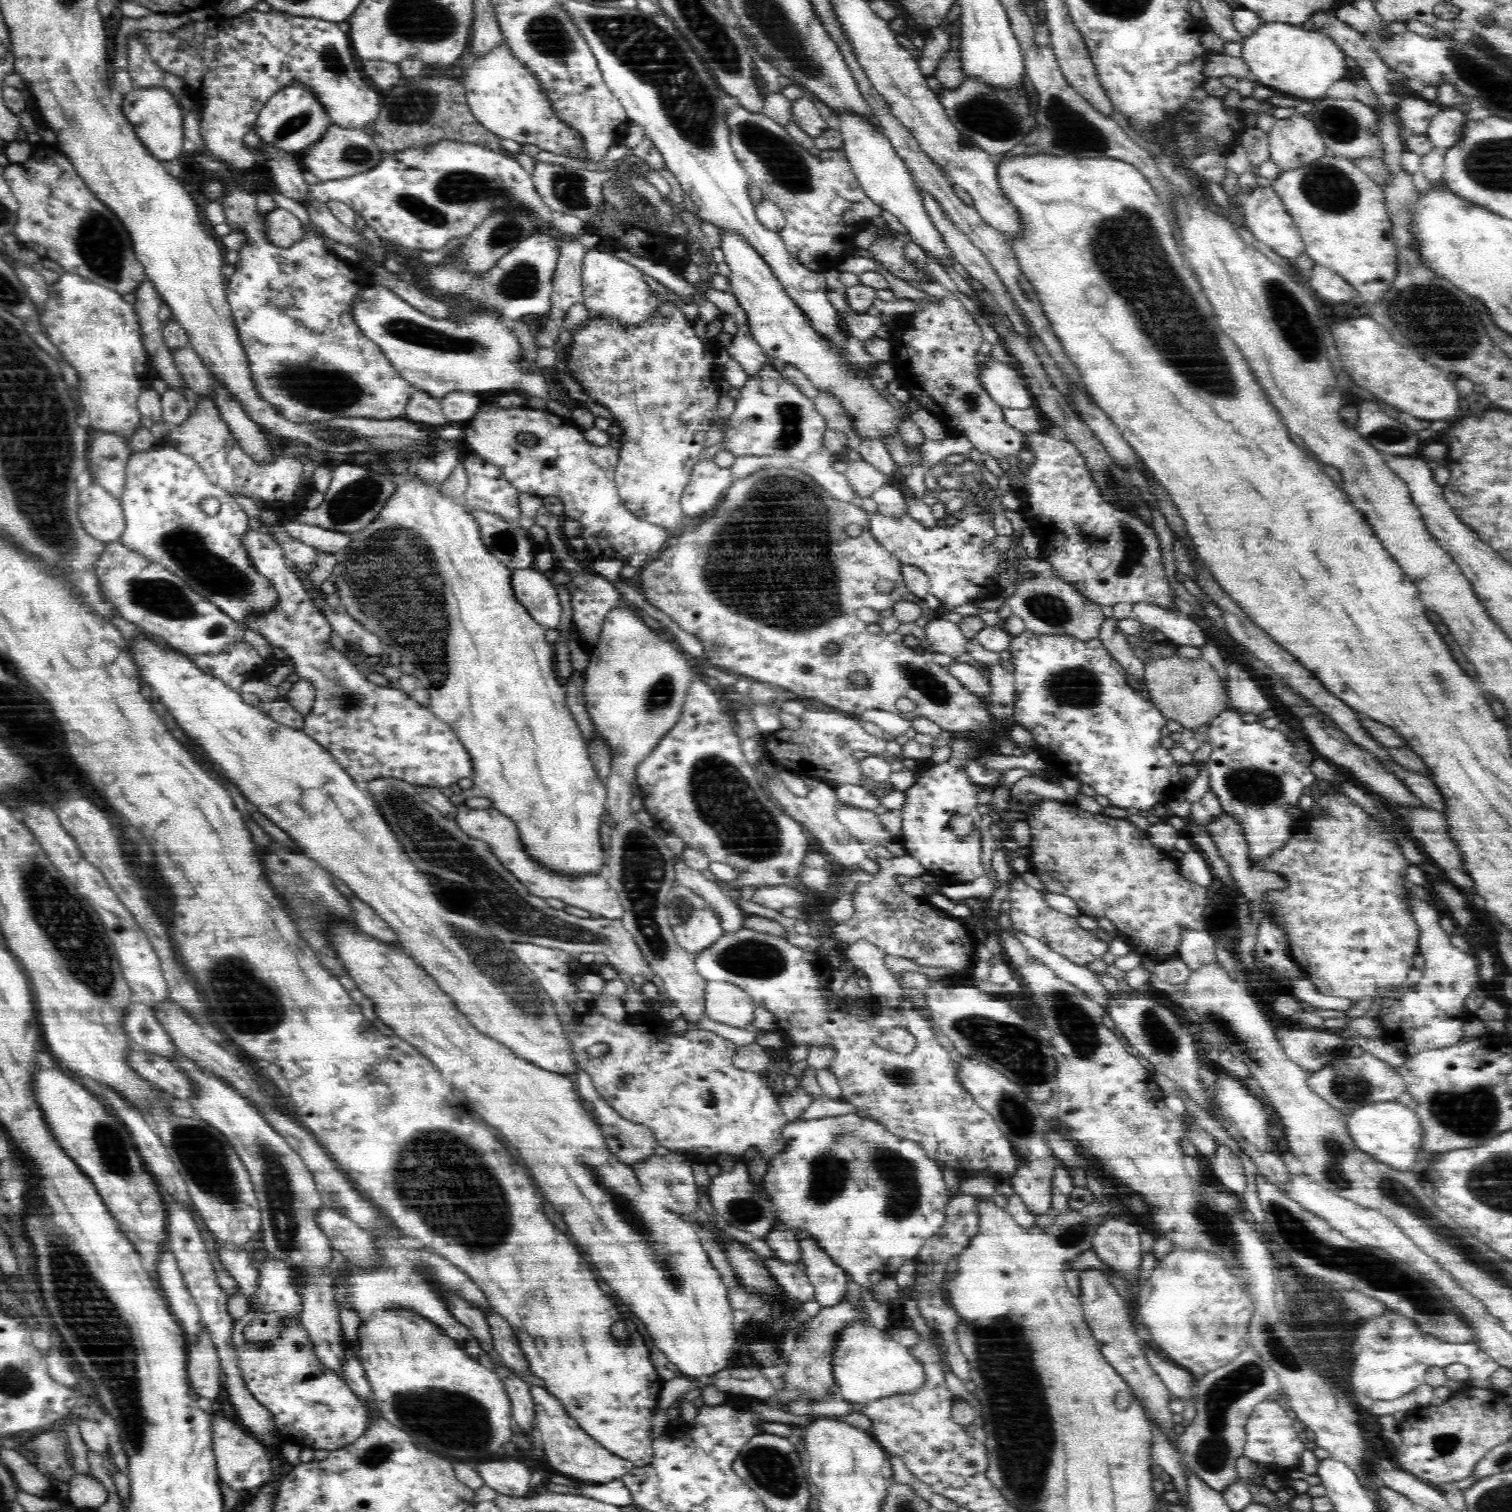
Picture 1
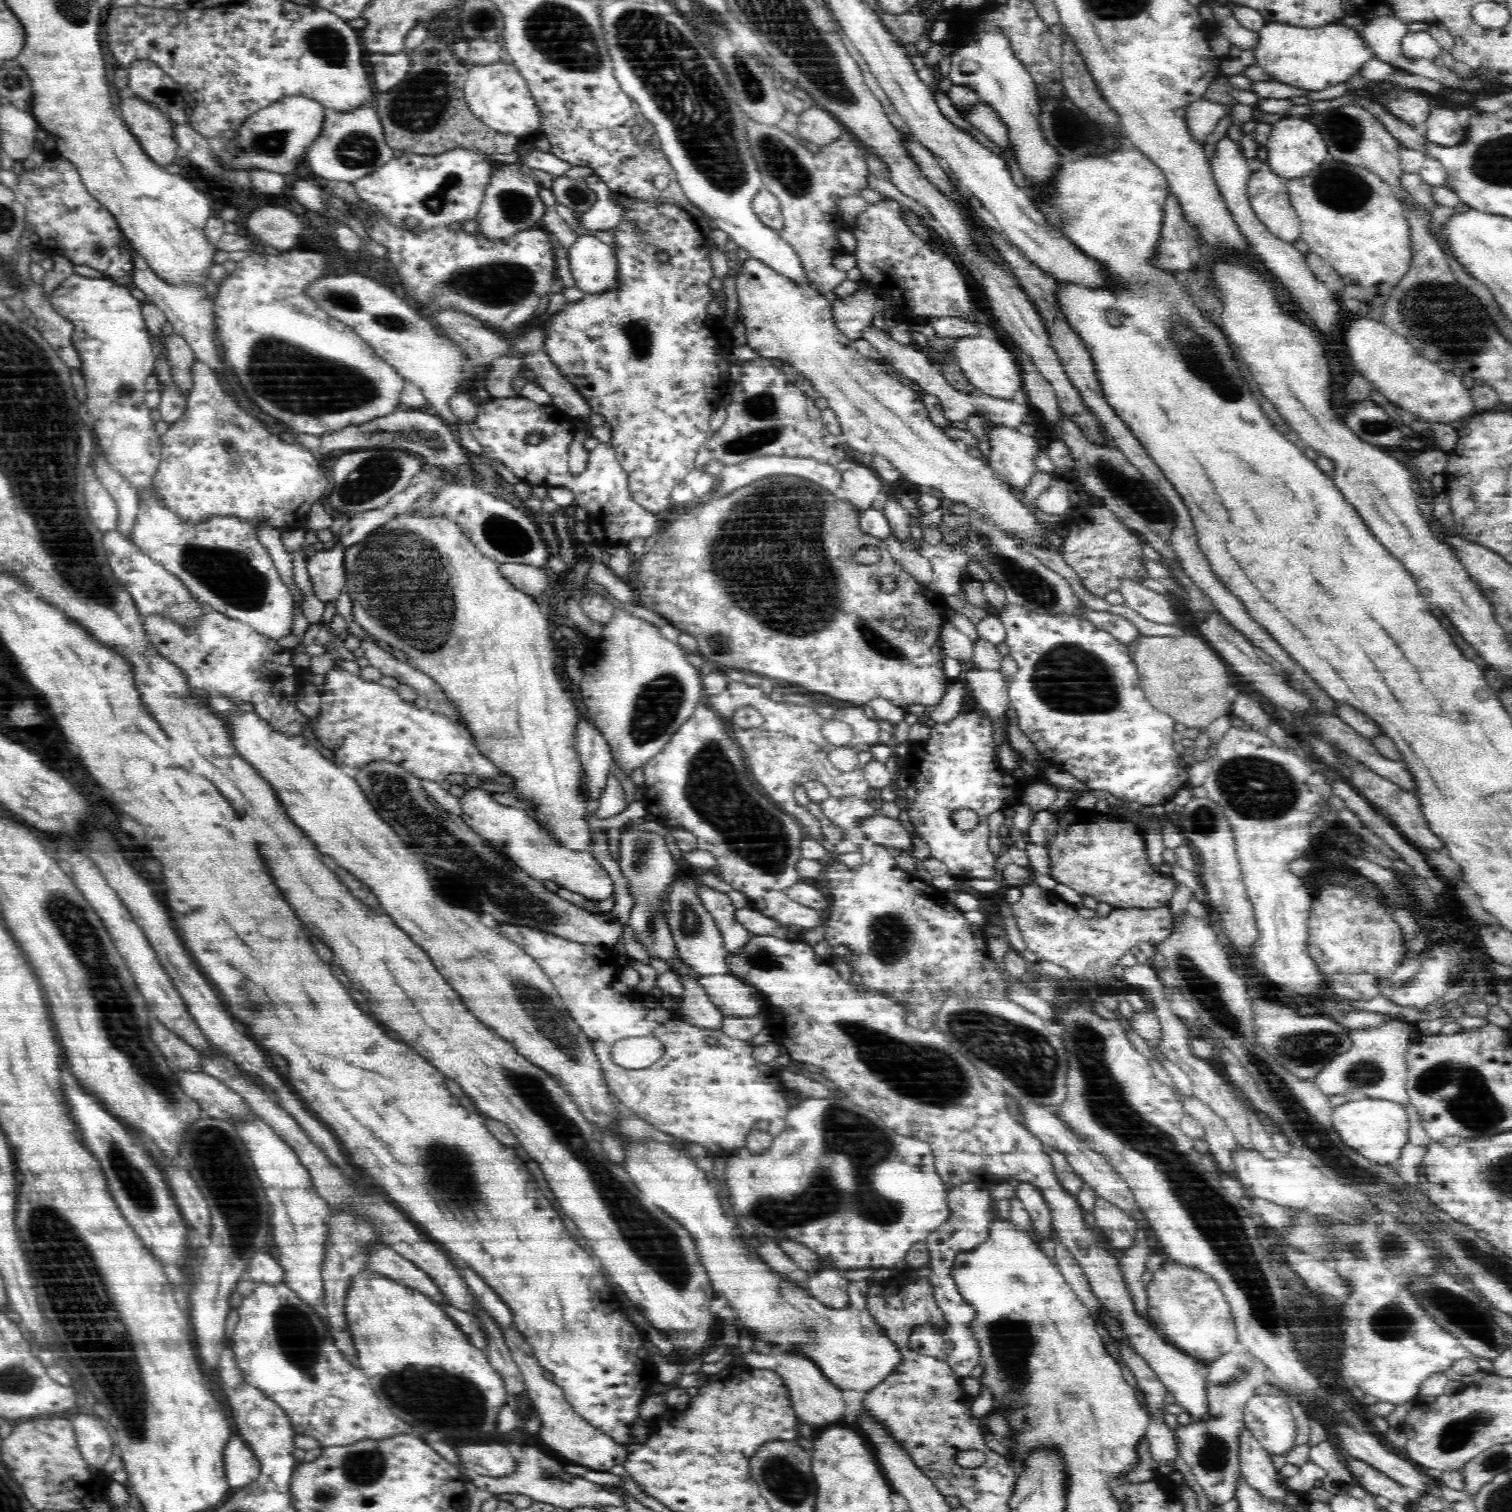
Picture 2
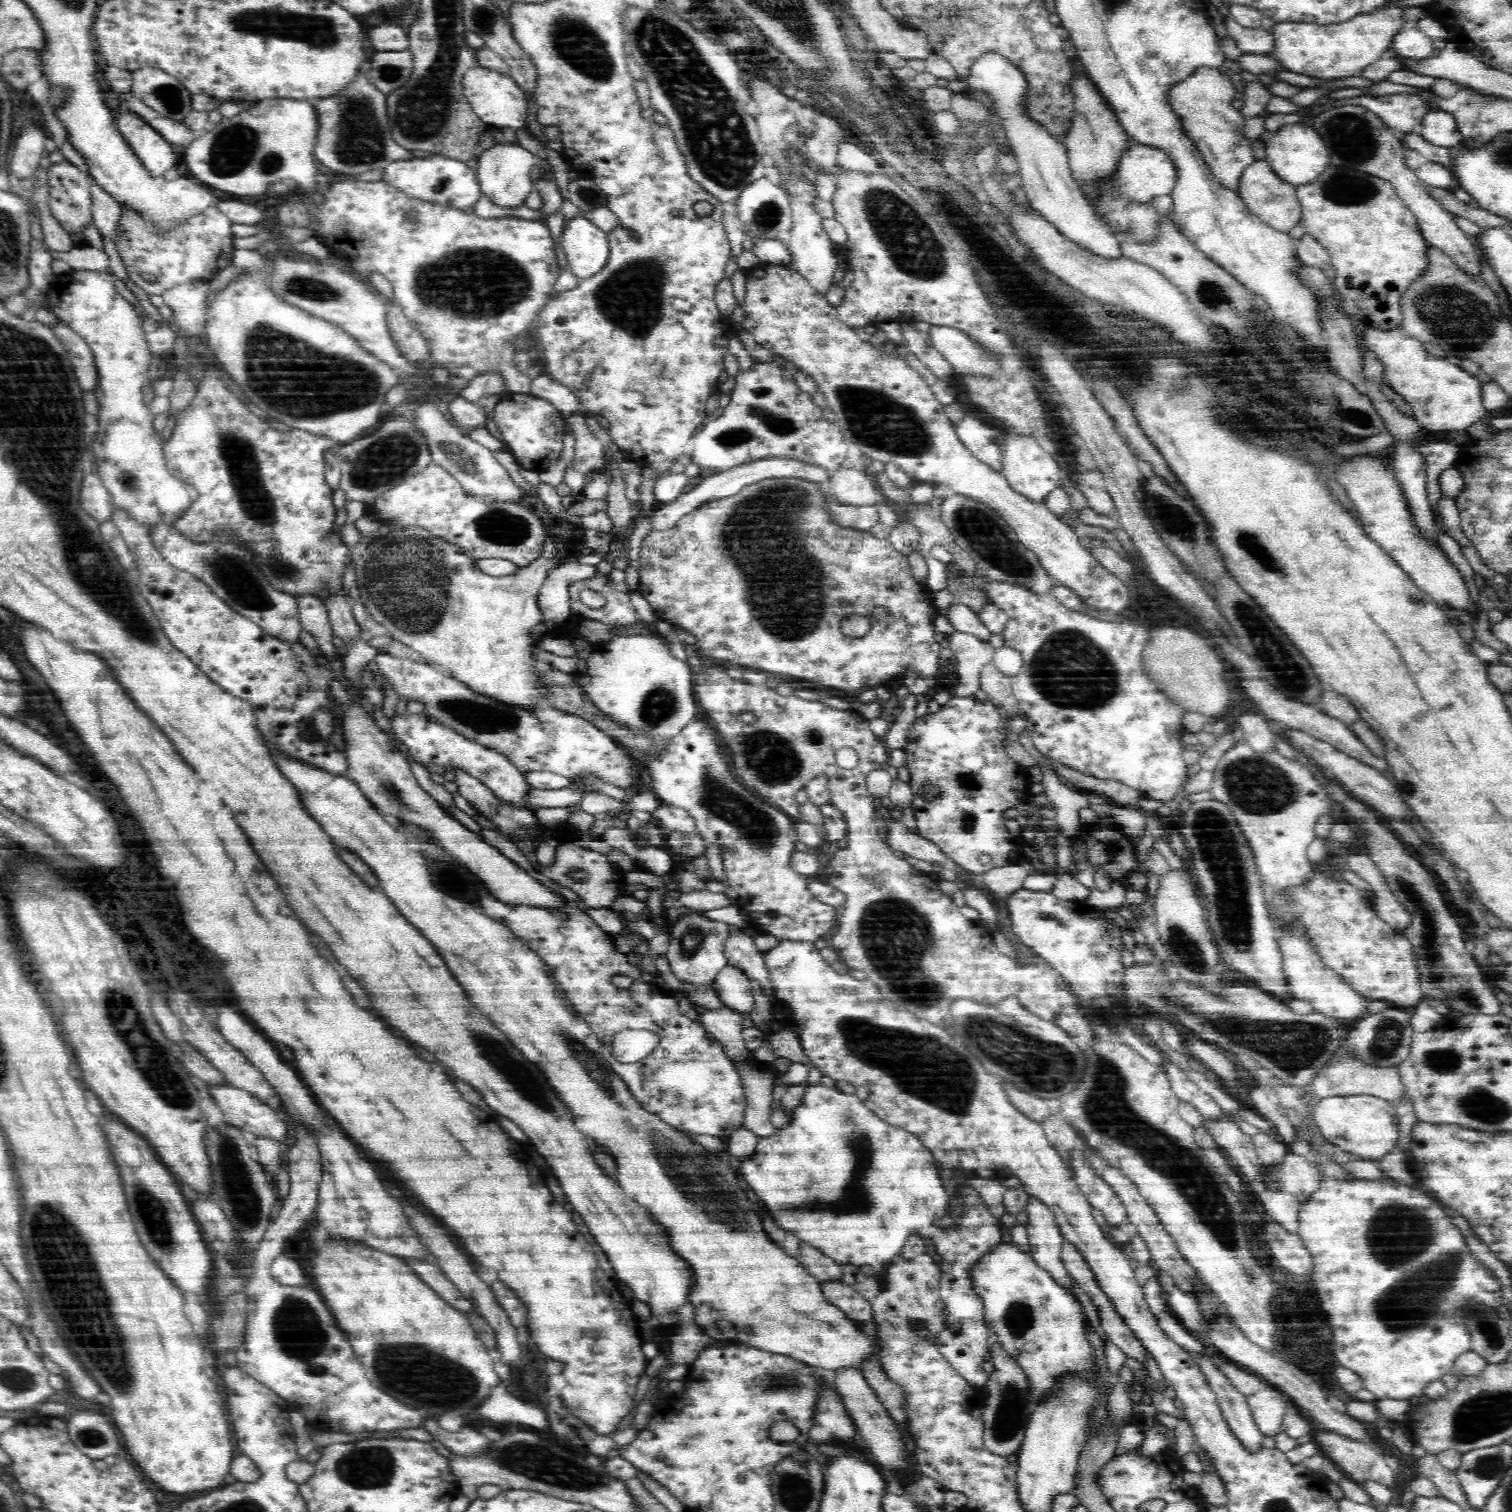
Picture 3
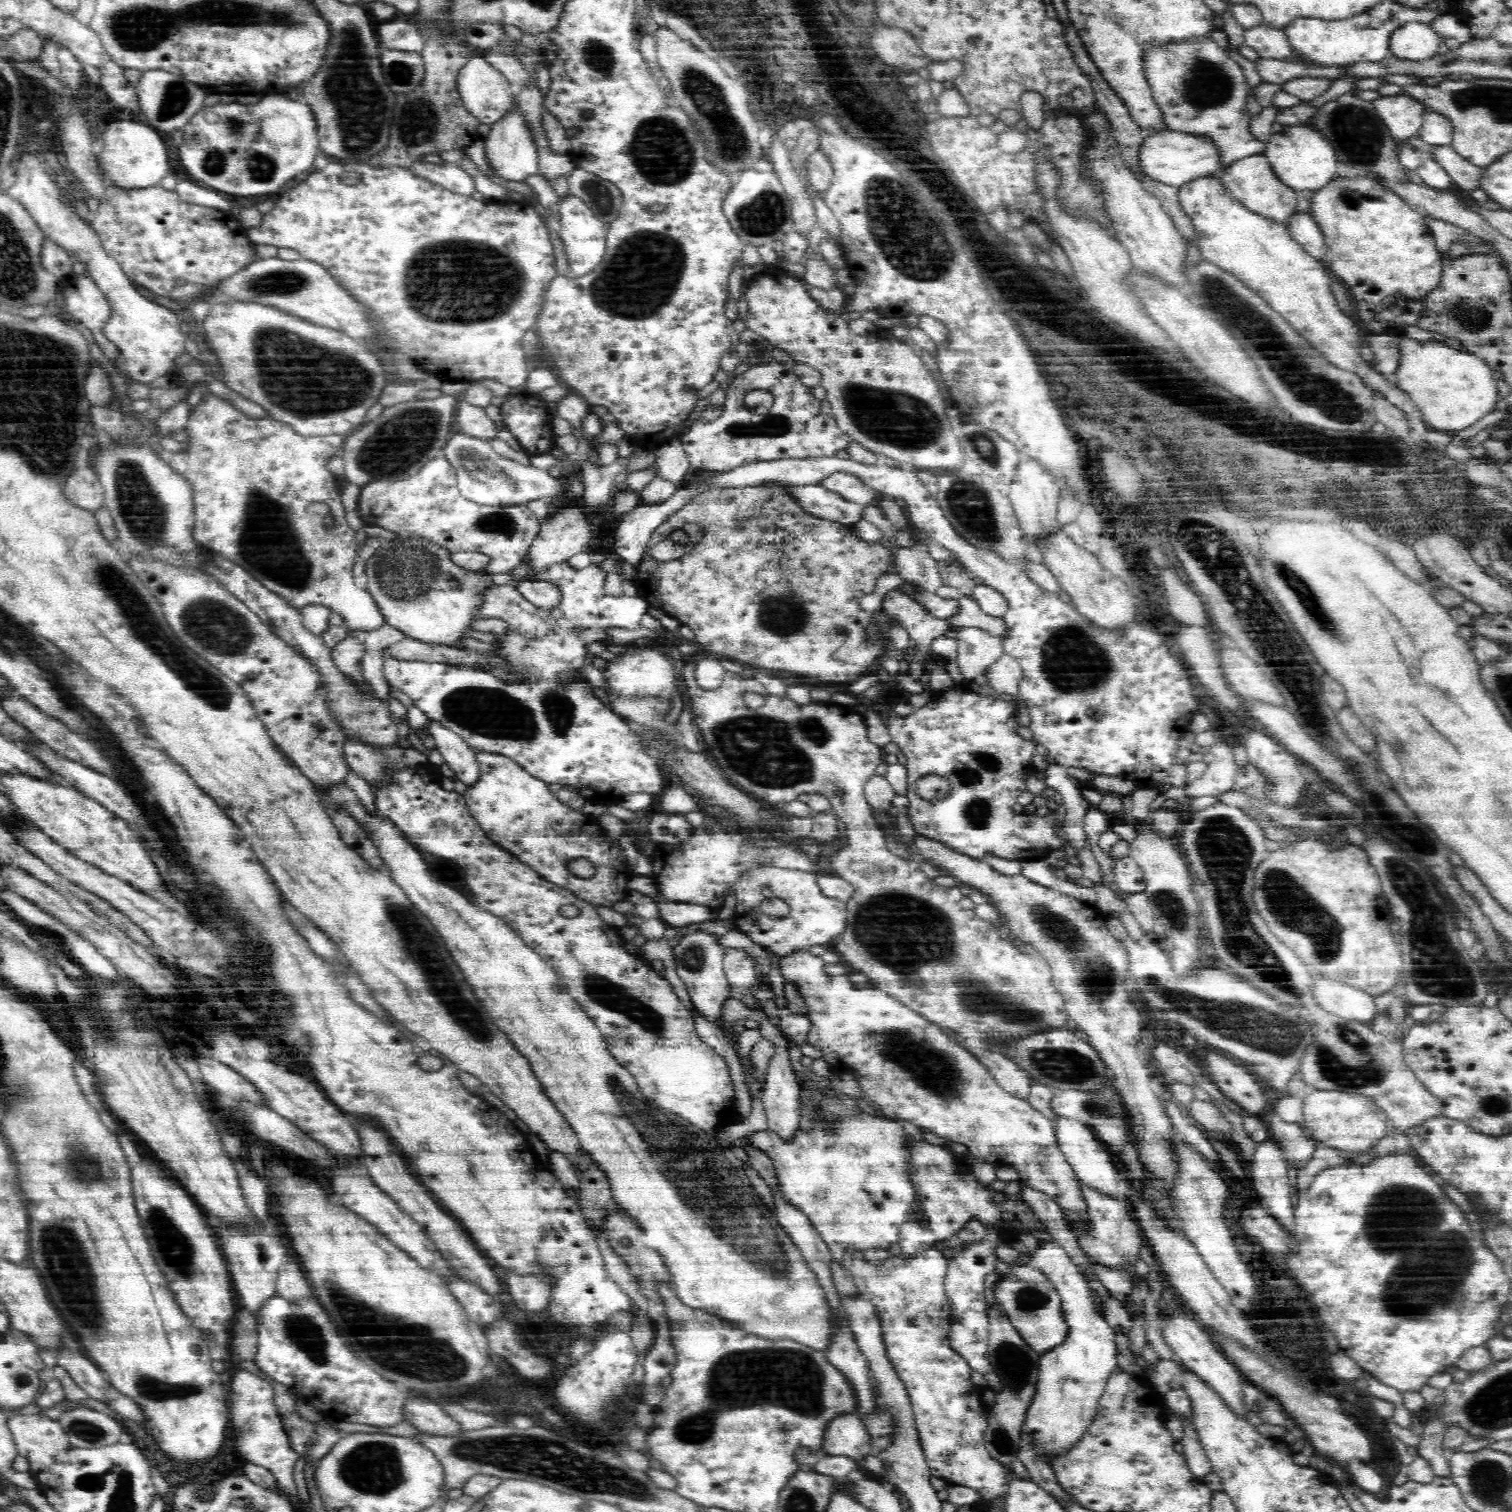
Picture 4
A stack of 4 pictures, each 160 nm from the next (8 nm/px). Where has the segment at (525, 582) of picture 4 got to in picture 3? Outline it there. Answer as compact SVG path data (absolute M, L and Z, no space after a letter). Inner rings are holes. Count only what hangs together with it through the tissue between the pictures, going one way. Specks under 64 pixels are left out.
M575 558L560 562L552 569L538 592L538 607L544 620L552 620L561 628L565 627L571 610L570 584L577 580L594 578L596 574L596 565L579 563Z

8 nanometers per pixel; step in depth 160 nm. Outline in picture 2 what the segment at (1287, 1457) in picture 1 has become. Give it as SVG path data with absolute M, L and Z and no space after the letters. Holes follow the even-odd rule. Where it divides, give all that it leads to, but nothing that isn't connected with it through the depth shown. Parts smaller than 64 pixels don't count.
M1256 1394L1246 1403L1244 1426L1271 1455L1283 1454L1297 1445L1297 1425L1288 1399L1286 1395Z

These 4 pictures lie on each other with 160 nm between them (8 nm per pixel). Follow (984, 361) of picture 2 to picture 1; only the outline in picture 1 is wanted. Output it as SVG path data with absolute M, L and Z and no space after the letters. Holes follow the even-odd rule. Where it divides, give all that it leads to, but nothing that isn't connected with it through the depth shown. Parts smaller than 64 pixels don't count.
M991 357L991 361L984 365L978 362L980 381L988 395L1004 409L1027 410L1034 406L1034 399L1026 385L1026 380L1021 376L1014 363L1004 364Z

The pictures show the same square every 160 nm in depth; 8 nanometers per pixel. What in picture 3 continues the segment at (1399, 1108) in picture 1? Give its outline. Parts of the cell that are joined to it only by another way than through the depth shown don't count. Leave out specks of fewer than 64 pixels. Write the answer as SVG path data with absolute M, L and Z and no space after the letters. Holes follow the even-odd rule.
M1372 1095L1326 1096L1313 1106L1312 1116L1322 1138L1360 1158L1378 1160L1397 1148L1400 1138L1394 1103Z

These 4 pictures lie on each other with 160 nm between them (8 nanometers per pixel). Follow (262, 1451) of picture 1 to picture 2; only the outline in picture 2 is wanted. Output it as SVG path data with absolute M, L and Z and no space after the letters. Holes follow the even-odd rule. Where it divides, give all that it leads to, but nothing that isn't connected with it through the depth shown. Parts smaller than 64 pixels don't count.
M238 1434L234 1435L224 1447L223 1457L225 1475L230 1489L245 1488L257 1480L261 1473L260 1461Z

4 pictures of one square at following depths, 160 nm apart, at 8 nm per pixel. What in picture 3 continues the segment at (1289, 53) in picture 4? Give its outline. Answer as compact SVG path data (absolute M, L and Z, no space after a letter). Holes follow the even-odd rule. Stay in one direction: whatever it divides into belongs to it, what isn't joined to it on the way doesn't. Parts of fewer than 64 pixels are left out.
M1230 16L1224 17L1228 37L1236 41L1236 45L1244 53L1270 54L1276 48L1275 34L1260 26L1259 28L1245 27L1238 24Z

